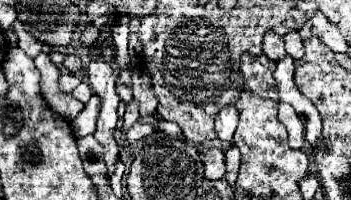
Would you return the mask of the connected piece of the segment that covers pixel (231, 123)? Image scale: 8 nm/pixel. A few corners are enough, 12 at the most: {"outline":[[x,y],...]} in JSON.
{"outline":[[225,106],[215,118],[219,140],[231,142],[239,116],[235,106]]}

